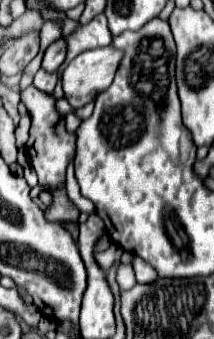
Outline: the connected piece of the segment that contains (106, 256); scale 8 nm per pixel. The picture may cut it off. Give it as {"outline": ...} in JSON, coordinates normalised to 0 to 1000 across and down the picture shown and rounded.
{"outline":[[[528,717],[509,735],[491,735],[491,740],[453,740],[453,746],[444,746],[444,770],[463,770],[472,794],[509,794],[528,776],[556,770],[565,746],[575,746],[575,735],[565,735],[556,723]]]}

